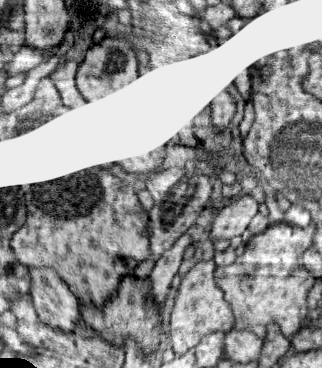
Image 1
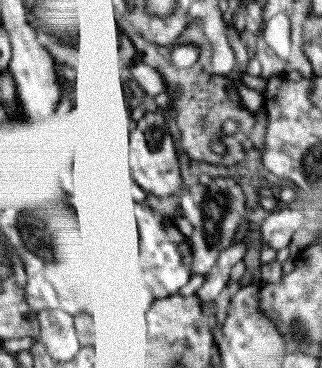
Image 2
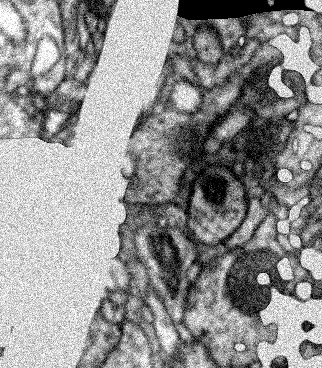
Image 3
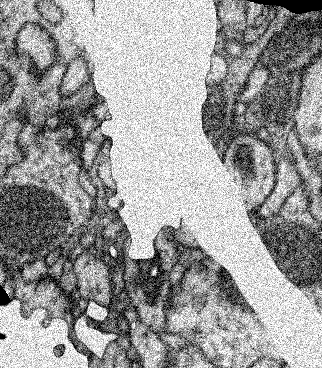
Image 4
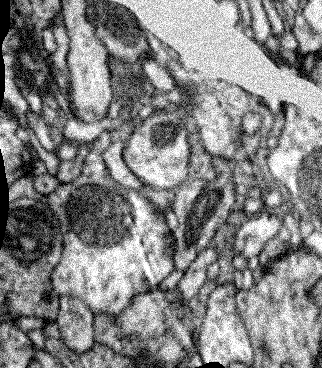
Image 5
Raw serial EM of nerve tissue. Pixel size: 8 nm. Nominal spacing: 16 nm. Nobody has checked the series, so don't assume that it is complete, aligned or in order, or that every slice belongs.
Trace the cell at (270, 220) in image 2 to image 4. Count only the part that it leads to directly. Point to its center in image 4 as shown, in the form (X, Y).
(94, 281)

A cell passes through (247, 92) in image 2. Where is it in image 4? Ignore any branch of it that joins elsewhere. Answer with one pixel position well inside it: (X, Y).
(88, 152)

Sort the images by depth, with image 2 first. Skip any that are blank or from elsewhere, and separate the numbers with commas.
2, 5, 3, 1, 4

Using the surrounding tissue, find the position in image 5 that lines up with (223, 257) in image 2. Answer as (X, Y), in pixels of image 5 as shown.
(200, 256)

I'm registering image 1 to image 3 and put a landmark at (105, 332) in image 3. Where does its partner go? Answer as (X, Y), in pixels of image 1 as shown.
(228, 274)

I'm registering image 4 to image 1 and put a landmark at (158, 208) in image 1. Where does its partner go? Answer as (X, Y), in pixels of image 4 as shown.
(162, 280)

